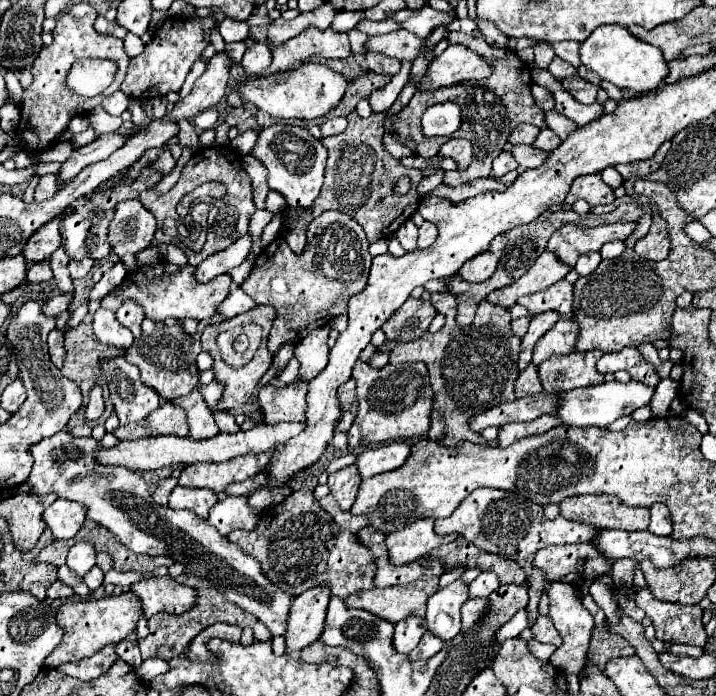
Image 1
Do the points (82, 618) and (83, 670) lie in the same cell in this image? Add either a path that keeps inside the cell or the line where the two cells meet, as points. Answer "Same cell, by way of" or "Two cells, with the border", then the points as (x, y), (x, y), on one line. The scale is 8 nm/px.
Two cells, with the border (55, 668), (68, 662), (93, 656), (104, 646), (116, 643)

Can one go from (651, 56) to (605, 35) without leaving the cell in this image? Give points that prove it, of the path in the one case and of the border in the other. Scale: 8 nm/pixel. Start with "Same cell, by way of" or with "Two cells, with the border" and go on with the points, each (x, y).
Same cell, by way of (628, 48)

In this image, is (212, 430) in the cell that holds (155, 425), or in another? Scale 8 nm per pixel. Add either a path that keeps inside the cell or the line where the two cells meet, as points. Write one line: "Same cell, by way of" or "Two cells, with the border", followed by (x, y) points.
Two cells, with the border (169, 401), (170, 404), (180, 407), (185, 412), (188, 421), (187, 437)

